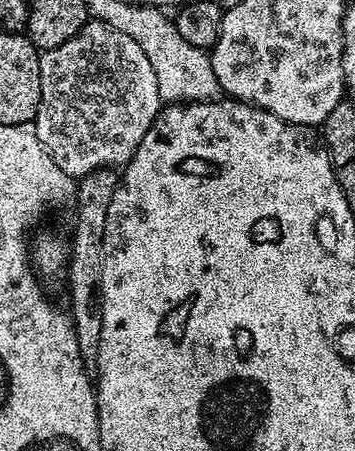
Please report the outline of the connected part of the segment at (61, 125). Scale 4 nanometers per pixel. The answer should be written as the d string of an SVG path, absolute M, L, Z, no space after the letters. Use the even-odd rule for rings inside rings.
M89 19L82 30L78 30L74 38L62 42L62 46L40 52L40 77L42 90L35 119L38 139L54 162L73 178L101 170L116 170L127 164L162 107L158 78L154 78L154 70L138 42L114 30L114 26L94 19Z

